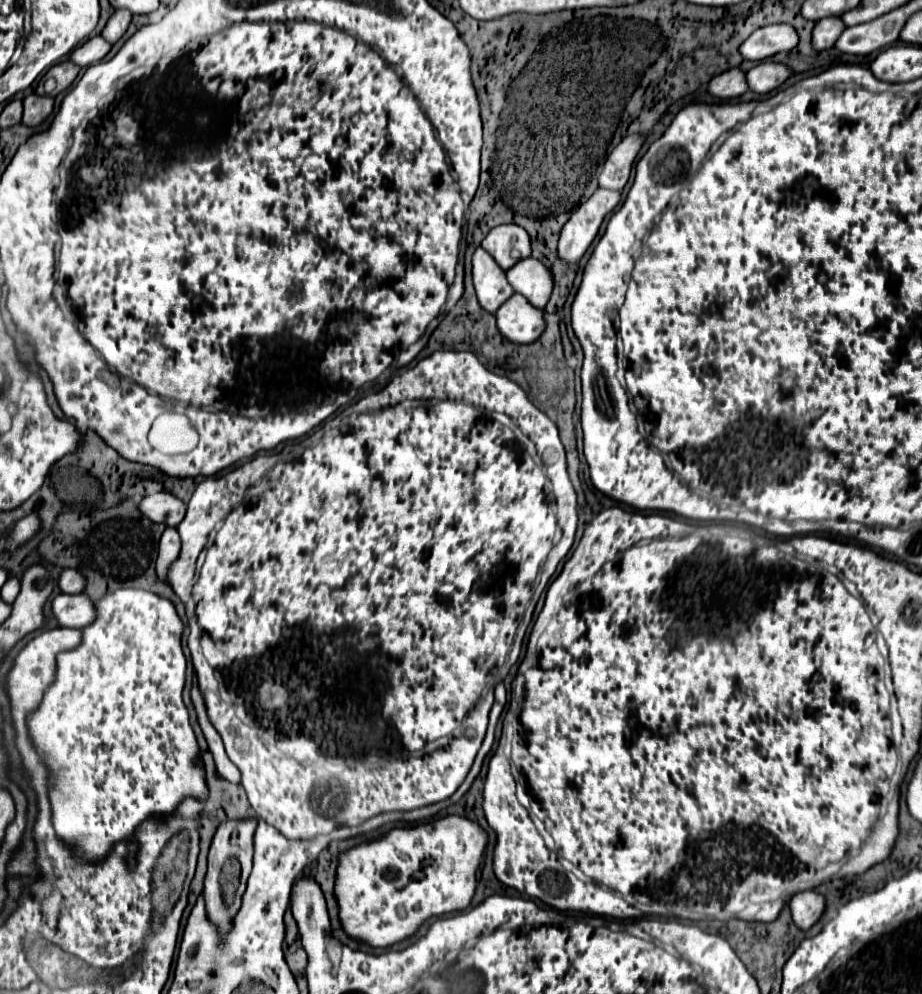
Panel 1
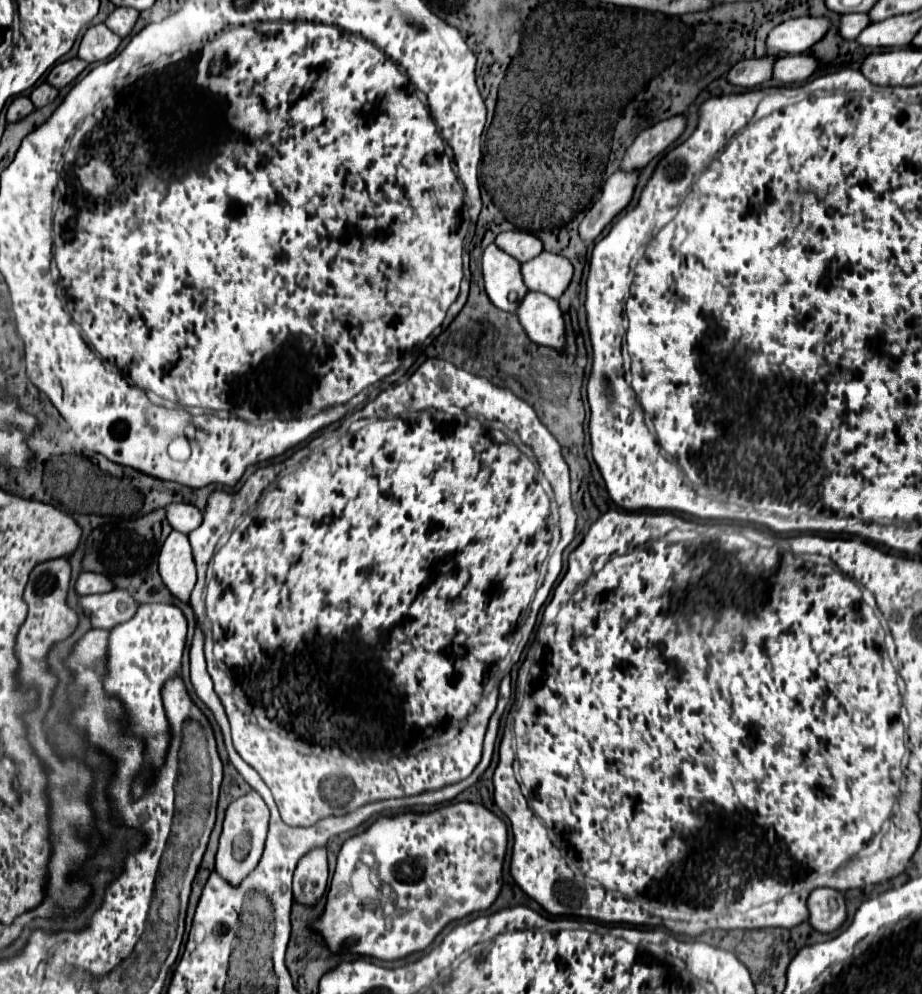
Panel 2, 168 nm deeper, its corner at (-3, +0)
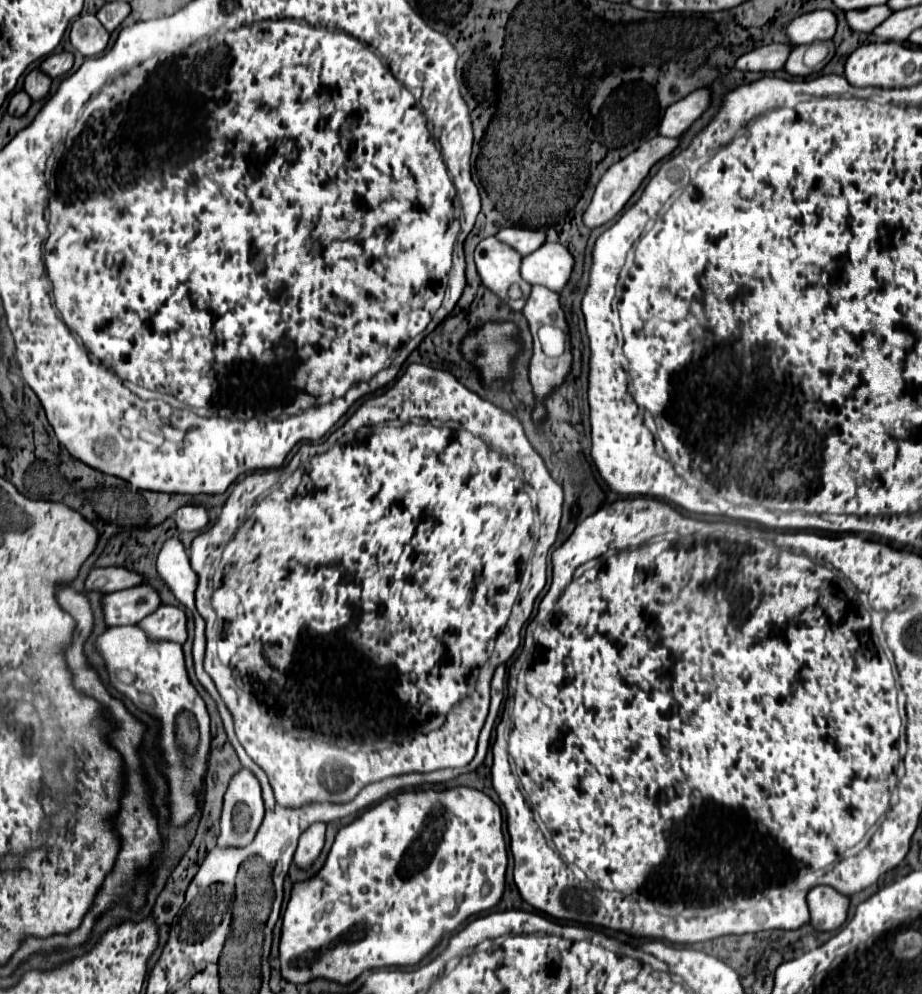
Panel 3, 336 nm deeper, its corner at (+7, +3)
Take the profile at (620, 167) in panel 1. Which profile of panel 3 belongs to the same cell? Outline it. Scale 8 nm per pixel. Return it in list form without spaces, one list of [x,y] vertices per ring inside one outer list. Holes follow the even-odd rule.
[[[703,87],[693,93],[689,93],[685,99],[673,103],[663,117],[663,123],[659,127],[659,135],[663,137],[679,137],[683,131],[687,131],[709,107],[711,103],[711,89]]]

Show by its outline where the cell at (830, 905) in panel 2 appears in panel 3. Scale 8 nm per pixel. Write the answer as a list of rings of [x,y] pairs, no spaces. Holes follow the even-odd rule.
[[[819,885],[811,889],[807,895],[807,903],[811,911],[811,925],[819,931],[833,931],[847,919],[849,897],[841,895],[833,887]]]

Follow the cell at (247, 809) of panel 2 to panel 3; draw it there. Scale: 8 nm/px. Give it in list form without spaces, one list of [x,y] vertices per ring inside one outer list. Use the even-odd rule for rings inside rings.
[[[241,769],[233,775],[225,793],[217,845],[241,847],[251,843],[263,821],[263,811],[259,779],[249,769]]]

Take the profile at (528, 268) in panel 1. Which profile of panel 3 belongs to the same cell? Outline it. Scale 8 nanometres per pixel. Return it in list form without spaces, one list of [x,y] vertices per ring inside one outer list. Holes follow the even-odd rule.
[[[545,243],[531,255],[523,257],[521,275],[531,285],[543,285],[561,293],[573,271],[573,255],[561,243]]]

